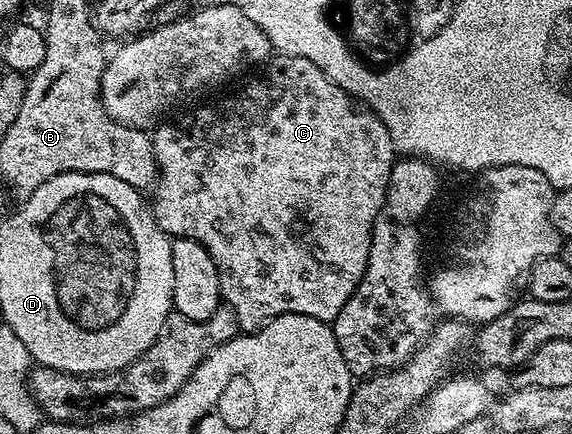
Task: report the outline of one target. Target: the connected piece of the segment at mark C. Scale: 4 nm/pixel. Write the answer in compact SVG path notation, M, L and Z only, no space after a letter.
M279 52L270 61L271 86L279 86L279 102L283 102L283 106L279 106L279 110L267 110L267 122L271 122L271 126L267 126L267 130L255 130L255 138L251 138L247 154L211 154L211 158L207 158L207 154L183 154L183 134L175 134L175 130L153 130L151 139L157 167L157 181L153 186L155 223L171 238L197 240L197 244L201 244L209 256L213 256L219 273L222 301L233 308L239 329L243 332L254 332L283 314L308 314L310 318L334 323L349 296L353 296L367 267L373 224L383 207L391 170L397 161L397 151L385 124L370 110L360 108L356 99L345 93L336 82L329 80L329 76L325 76L325 72L321 72L313 60L305 60L305 56L300 54Z

